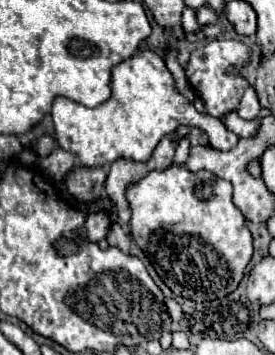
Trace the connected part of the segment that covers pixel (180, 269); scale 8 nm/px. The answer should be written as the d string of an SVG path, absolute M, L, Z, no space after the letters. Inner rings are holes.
M172 164L130 184L126 198L132 208L134 242L176 296L206 302L236 290L252 258L252 236L232 202L230 182L206 170L190 172L184 164Z

